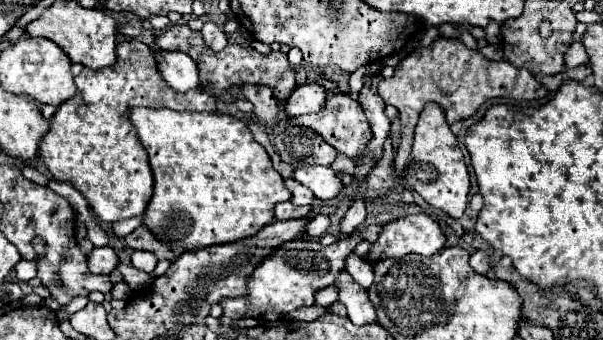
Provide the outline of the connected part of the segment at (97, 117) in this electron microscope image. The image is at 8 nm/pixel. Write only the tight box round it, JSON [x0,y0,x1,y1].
[39,41,217,223]

